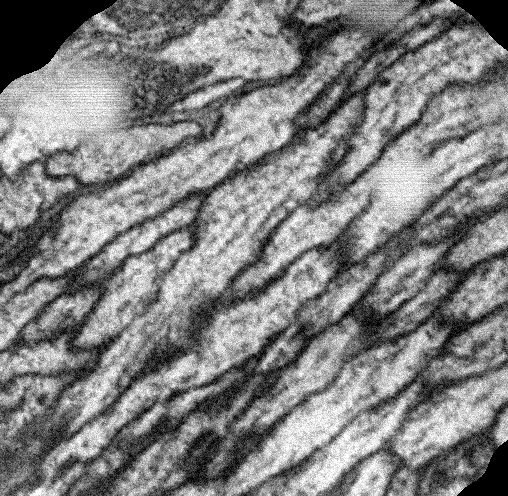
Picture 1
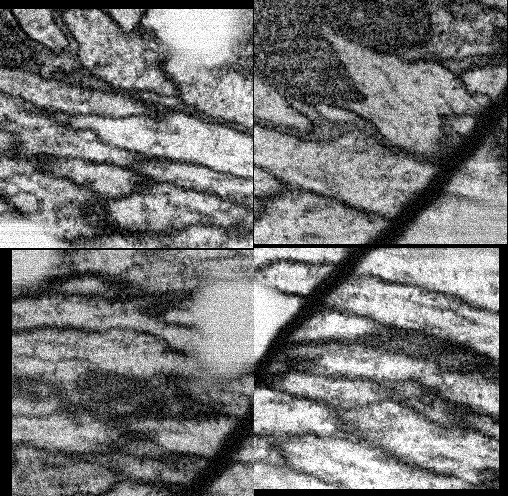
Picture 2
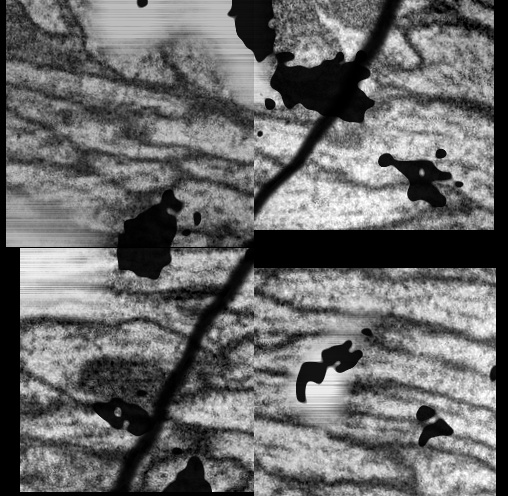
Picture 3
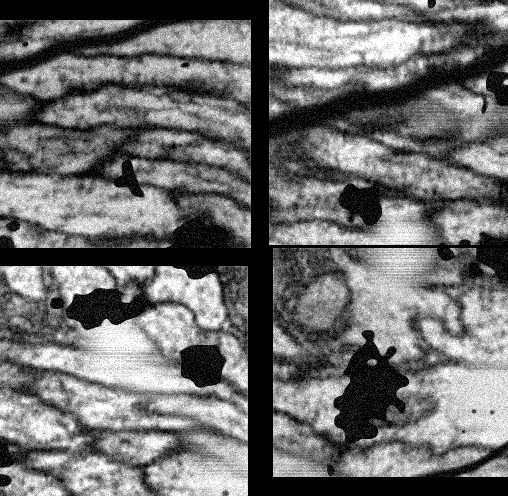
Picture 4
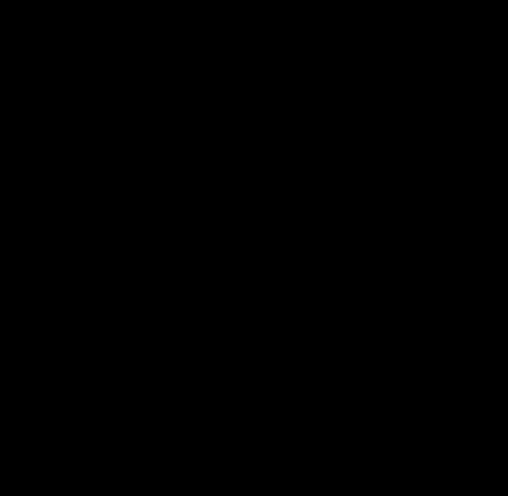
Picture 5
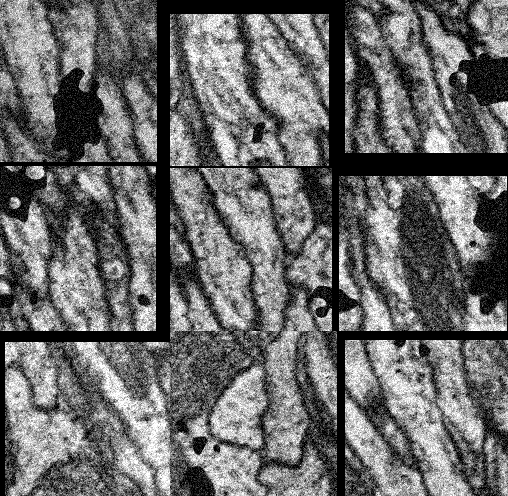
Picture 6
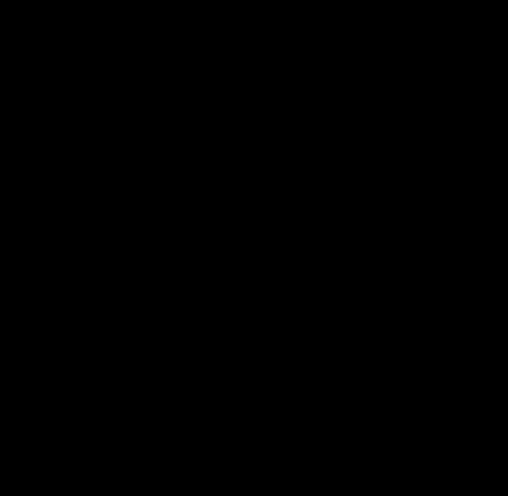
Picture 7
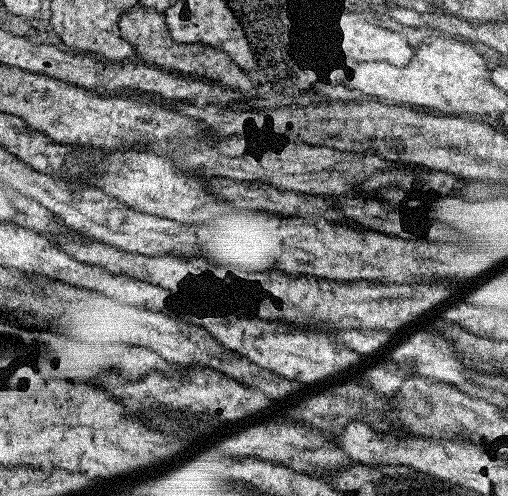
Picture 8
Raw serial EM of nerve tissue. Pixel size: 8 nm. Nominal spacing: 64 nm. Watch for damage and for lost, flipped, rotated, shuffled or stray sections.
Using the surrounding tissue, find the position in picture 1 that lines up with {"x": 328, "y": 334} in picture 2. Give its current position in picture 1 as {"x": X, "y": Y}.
{"x": 402, "y": 253}

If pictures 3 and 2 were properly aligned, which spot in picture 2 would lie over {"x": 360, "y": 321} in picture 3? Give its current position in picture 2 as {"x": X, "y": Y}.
{"x": 360, "y": 288}

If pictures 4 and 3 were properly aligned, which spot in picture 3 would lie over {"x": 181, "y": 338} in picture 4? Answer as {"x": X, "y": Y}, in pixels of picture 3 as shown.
{"x": 200, "y": 65}

